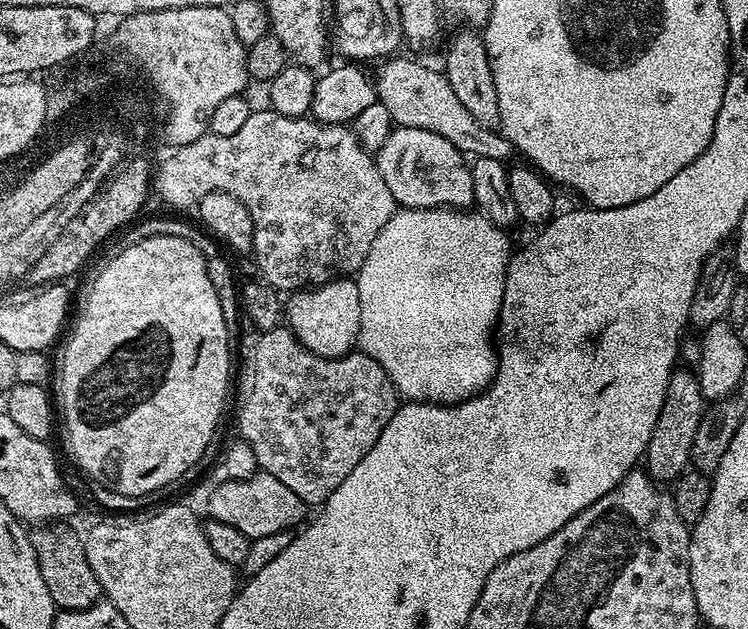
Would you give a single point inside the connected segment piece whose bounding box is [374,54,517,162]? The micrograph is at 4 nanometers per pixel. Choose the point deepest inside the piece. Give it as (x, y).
(418, 96)

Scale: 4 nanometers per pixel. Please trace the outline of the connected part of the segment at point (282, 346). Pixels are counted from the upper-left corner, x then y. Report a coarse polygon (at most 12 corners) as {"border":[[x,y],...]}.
{"border":[[260,332],[239,439],[323,505],[398,407],[365,352]]}

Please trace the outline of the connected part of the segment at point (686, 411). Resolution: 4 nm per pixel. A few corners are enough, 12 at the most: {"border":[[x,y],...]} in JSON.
{"border":[[673,371],[646,471],[675,481],[706,411],[697,373]]}

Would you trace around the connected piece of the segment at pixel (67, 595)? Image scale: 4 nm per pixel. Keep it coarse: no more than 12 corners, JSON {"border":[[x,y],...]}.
{"border":[[68,522],[30,535],[57,609],[82,610],[102,593],[84,536]]}

